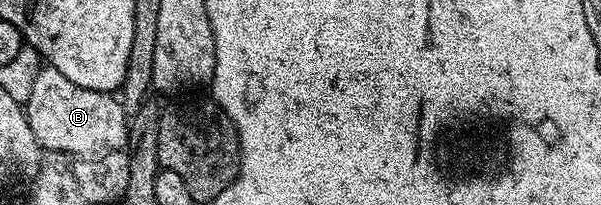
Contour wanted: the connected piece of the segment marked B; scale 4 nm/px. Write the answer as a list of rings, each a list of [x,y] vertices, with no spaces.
[[[42,67],[39,70],[23,108],[42,150],[85,155],[81,153],[113,153],[116,149],[124,150],[128,146],[130,118],[124,104],[114,94],[91,91],[87,87],[79,87],[79,83],[71,83],[71,79],[67,79],[67,75],[63,75],[58,69]]]

